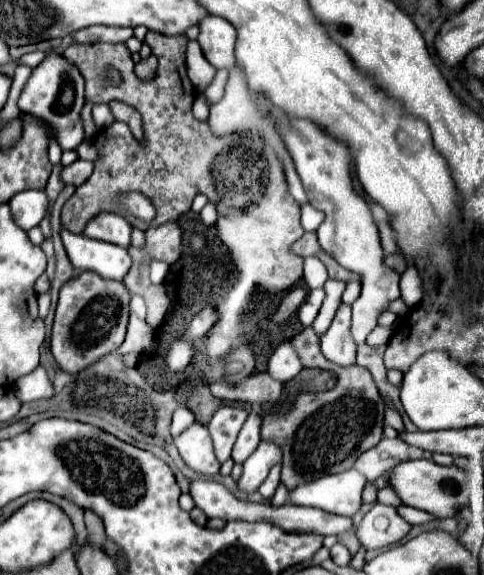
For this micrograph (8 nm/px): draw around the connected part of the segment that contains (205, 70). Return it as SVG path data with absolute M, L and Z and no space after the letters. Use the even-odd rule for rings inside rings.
M197 40L189 42L187 48L187 72L189 72L189 80L193 82L193 86L197 88L197 92L203 92L211 80L215 78L215 68L205 60L201 46Z

